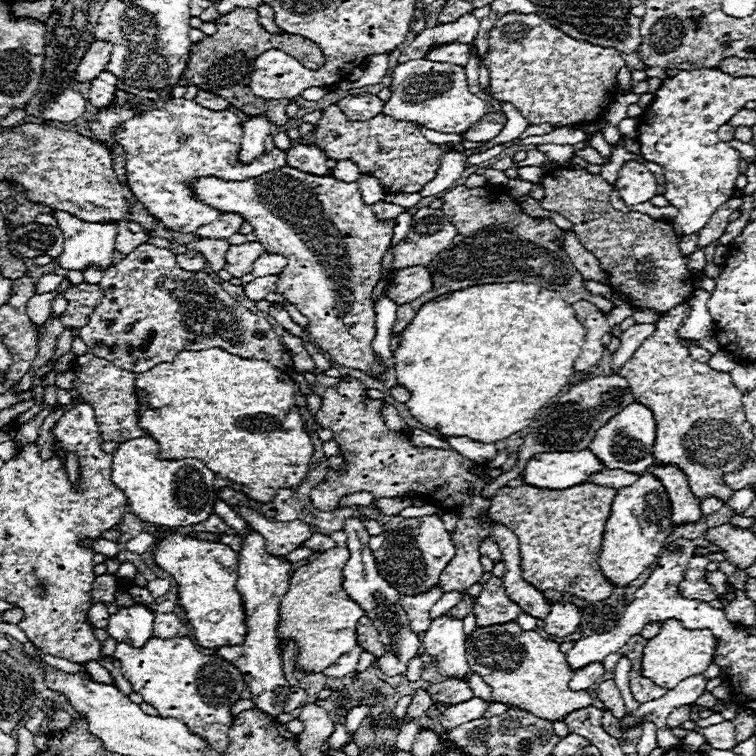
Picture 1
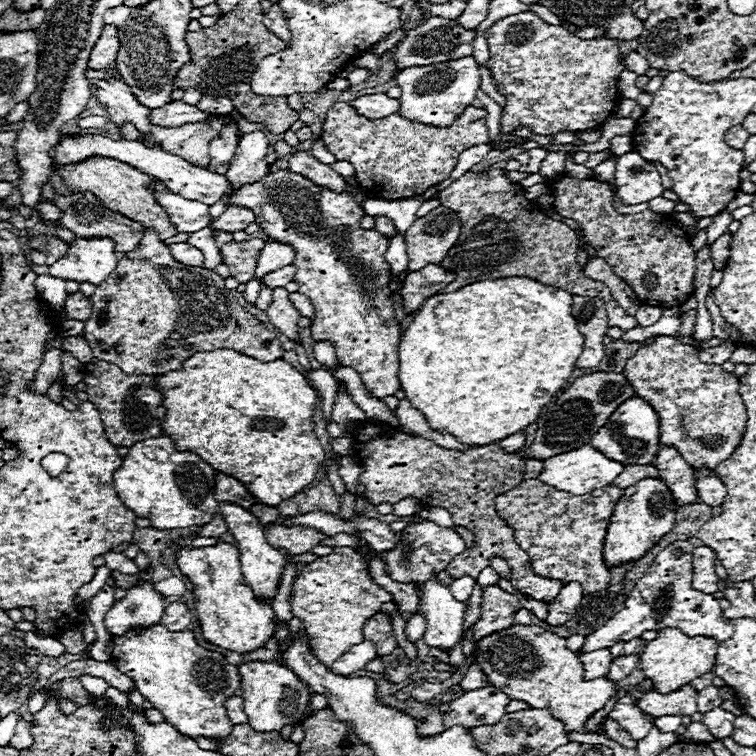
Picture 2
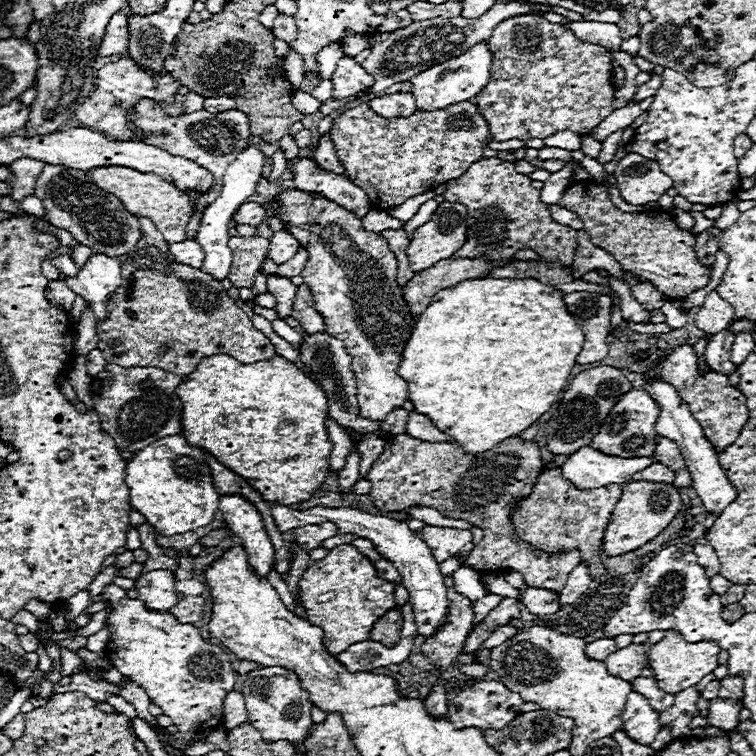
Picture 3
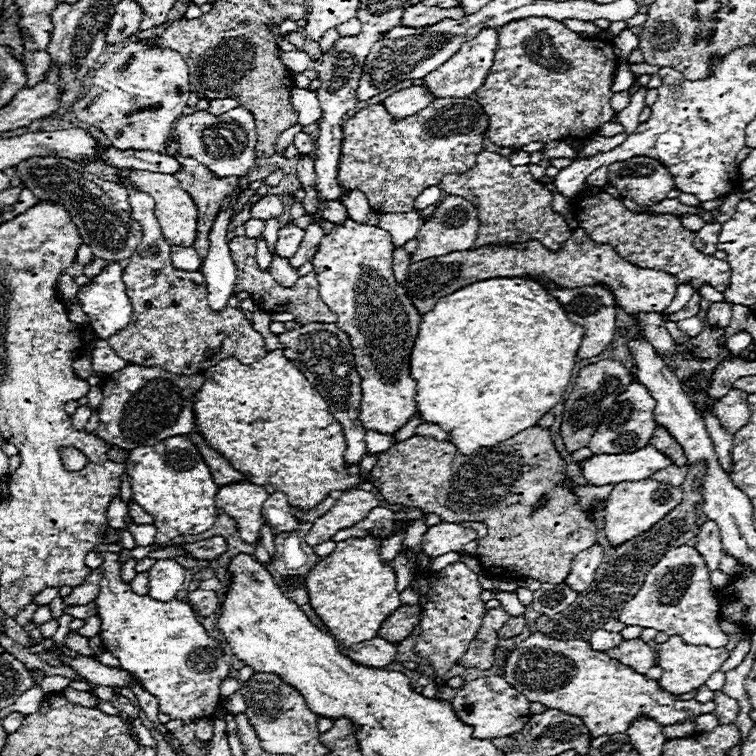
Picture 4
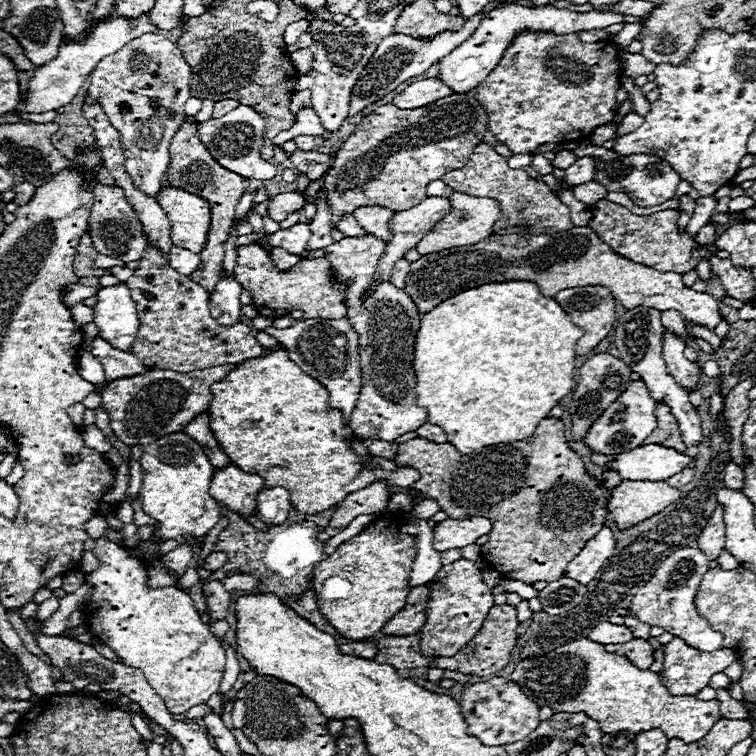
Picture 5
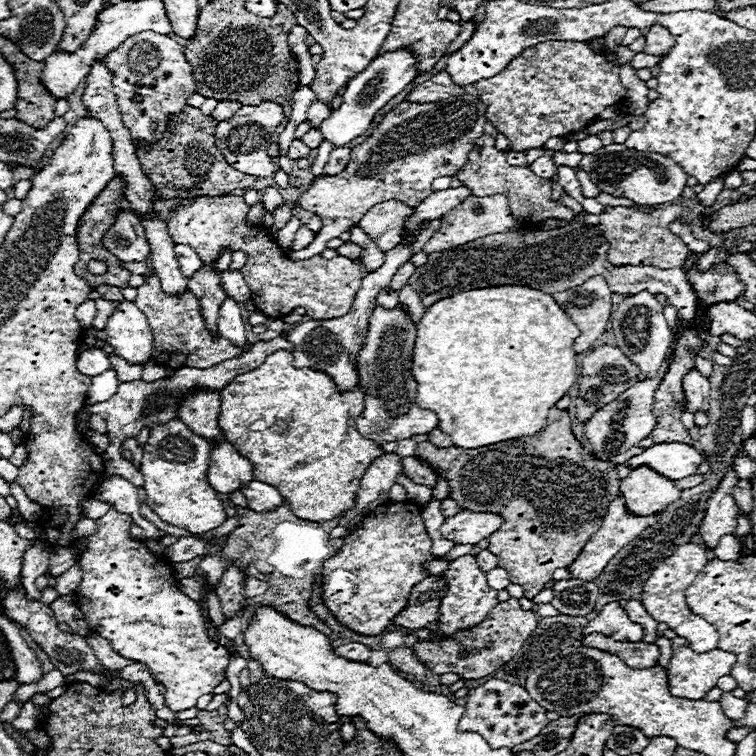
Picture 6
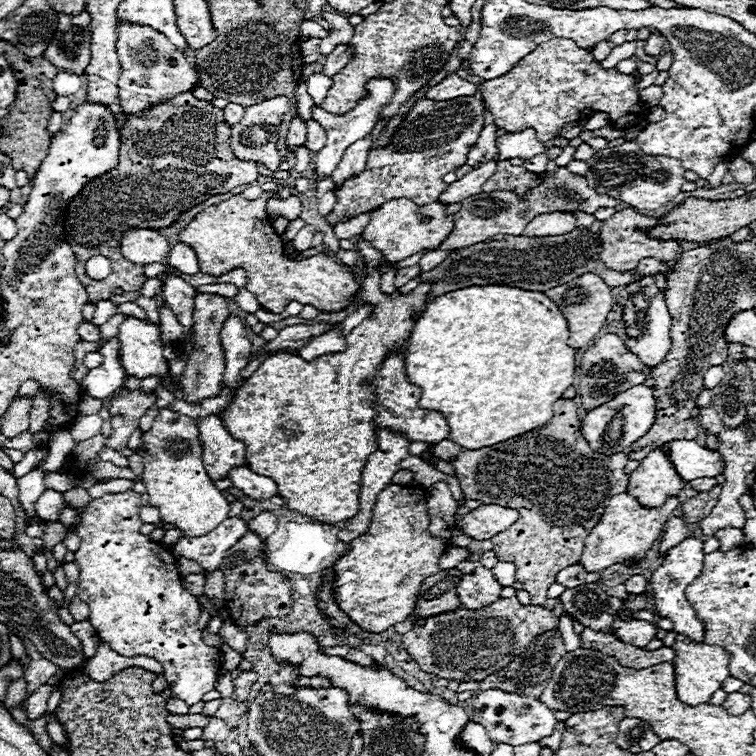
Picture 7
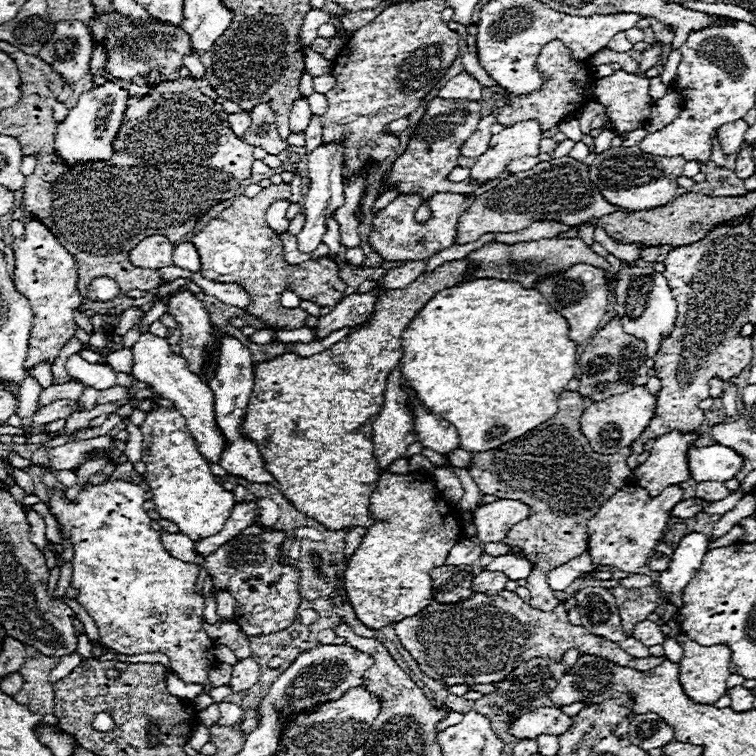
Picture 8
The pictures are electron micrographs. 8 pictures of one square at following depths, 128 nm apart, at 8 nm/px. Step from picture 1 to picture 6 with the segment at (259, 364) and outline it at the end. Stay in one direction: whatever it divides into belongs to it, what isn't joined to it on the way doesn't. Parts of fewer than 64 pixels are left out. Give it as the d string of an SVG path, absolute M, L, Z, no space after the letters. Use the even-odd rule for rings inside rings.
M278 350L252 372L236 376L222 388L220 396L222 406L218 426L224 432L224 438L234 444L244 458L258 466L258 480L268 480L268 484L280 488L292 514L304 520L326 522L354 508L360 476L364 476L372 460L382 454L376 442L360 436L354 422L360 412L364 412L364 388L360 384L348 392L340 392L326 372L294 368L292 352ZM414 456L404 458L404 460L406 460L406 476L410 476L414 484L422 484L422 486L428 486L428 488L436 486L436 476L430 468L422 466Z

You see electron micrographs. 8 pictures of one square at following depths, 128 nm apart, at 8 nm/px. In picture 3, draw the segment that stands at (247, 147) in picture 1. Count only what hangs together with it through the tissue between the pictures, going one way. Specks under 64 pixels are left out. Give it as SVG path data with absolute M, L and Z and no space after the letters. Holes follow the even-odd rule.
M246 148L240 158L236 158L236 162L232 162L224 174L224 186L222 186L222 192L220 196L206 208L204 212L204 218L202 218L202 224L200 224L200 230L196 234L196 242L202 246L206 258L204 258L204 264L200 270L212 274L218 282L222 282L224 278L228 278L230 274L230 266L232 266L232 250L228 246L228 230L232 228L232 216L236 214L236 210L240 208L240 204L248 202L248 198L256 192L256 186L258 186L258 180L260 180L260 174L262 174L262 166L264 166L264 154L256 148Z

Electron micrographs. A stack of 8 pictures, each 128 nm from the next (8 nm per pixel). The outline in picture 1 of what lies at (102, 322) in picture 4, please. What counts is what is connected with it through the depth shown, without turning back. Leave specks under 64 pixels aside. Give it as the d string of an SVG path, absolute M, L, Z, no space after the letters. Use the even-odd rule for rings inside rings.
M54 216L58 220L60 230L64 232L64 250L58 258L60 268L64 270L86 270L88 266L106 270L112 266L114 242L116 242L116 226L102 222L80 222L72 216Z

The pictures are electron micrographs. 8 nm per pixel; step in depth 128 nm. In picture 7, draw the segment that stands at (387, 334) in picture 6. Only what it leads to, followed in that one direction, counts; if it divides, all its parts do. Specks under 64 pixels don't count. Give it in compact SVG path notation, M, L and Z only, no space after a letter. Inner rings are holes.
M394 352L388 354L388 358L380 364L378 368L378 376L374 380L376 386L376 420L374 420L374 428L392 428L392 430L402 430L404 436L408 436L408 440L412 442L426 442L430 446L438 444L440 440L448 440L450 438L450 428L448 422L444 420L444 416L440 416L440 412L428 412L428 410L420 410L418 406L418 398L420 398L420 388L410 384L406 378L406 370L404 370L404 352Z

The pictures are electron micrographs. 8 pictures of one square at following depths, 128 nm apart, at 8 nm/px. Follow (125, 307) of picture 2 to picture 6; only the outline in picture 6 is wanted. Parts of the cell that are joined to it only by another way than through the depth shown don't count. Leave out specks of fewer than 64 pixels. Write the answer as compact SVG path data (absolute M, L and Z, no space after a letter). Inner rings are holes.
M146 30L128 36L106 56L106 60L108 68L112 68L114 74L112 84L116 88L122 120L132 132L132 142L156 142L166 130L166 122L170 120L170 116L180 114L188 96L196 92L194 70L188 64L182 46L170 36ZM150 272L150 274L152 276L148 278L148 282L138 288L136 306L148 316L148 324L154 334L154 348L156 348L154 362L164 364L166 368L182 368L182 366L210 368L224 360L242 356L250 348L250 344L246 344L244 350L240 350L240 348L228 344L228 340L224 340L220 336L212 338L204 326L204 318L200 316L198 300L190 292L186 292L182 298L164 294L160 288L158 276L154 272Z

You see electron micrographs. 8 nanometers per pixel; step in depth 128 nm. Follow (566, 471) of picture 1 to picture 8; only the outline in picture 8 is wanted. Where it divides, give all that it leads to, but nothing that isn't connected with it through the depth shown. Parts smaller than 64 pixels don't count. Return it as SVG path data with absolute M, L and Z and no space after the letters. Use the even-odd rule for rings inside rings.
M722 444L706 448L690 448L688 464L696 482L726 482L736 478L744 466L744 458Z

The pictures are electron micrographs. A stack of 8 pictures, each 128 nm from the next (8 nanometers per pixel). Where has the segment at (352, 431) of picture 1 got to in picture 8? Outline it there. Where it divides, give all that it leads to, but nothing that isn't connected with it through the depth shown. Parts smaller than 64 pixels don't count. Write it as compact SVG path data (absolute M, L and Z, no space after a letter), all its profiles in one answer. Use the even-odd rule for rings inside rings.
M564 390L558 396L558 408L560 410L552 420L536 426L518 440L510 440L492 452L476 454L470 470L470 476L476 480L482 494L494 494L498 498L512 496L514 500L528 500L528 504L532 504L532 516L516 524L516 528L504 538L504 544L520 546L524 550L524 558L532 564L532 574L526 584L532 594L528 604L546 612L562 604L548 586L546 572L586 550L588 520L608 496L632 480L632 472L626 466L630 448L612 456L600 456L582 436L578 422L586 406L580 392Z

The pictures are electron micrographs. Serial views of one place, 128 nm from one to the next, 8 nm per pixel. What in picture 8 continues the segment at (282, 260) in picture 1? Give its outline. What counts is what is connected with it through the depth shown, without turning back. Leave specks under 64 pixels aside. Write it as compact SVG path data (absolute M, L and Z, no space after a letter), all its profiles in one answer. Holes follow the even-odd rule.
M330 144L330 146L320 146L312 150L306 156L306 176L310 180L310 188L304 198L304 214L306 214L306 224L304 230L296 236L298 238L298 248L302 252L314 252L326 234L326 218L334 216L334 212L344 204L344 184L342 184L342 146L340 144Z

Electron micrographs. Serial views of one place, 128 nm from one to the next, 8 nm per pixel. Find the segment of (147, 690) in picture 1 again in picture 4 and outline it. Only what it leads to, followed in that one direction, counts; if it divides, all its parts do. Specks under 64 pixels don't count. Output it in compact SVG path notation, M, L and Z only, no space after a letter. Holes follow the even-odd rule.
M98 552L98 556L104 560L100 566L104 576L94 602L96 616L102 622L98 636L104 648L120 660L120 666L136 674L144 690L158 698L160 712L174 720L180 718L184 724L190 724L192 718L210 718L220 704L220 682L230 672L220 644L208 636L186 600L160 602L150 596L138 596L120 578L118 554Z

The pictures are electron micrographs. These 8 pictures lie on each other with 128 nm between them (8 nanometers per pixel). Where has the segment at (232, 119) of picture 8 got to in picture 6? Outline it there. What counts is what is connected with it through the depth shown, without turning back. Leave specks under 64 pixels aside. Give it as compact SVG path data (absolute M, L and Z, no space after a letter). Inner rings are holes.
M220 102L220 104L216 106L216 110L212 112L212 116L214 116L218 122L224 122L224 120L232 118L238 108L240 108L240 104L236 104L236 102Z

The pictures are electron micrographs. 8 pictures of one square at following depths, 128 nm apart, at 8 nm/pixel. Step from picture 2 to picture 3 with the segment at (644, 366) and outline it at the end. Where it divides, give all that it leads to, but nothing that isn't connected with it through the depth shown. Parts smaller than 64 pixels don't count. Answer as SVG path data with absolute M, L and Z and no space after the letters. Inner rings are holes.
M682 346L682 348L672 350L668 354L668 358L658 368L652 368L648 372L648 376L662 378L676 388L680 398L690 406L690 412L694 414L694 418L704 428L704 434L712 440L712 446L716 448L716 452L722 452L728 444L732 444L740 436L740 430L748 420L746 396L740 390L728 386L726 376L720 376L716 372L710 372L708 376L700 376L698 374L698 360L696 360L696 354L690 346Z

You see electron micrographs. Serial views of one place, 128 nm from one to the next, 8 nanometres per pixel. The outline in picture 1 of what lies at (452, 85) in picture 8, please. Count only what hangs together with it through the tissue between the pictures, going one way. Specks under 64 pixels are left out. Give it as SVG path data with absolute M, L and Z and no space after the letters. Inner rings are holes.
M376 94L348 96L340 100L340 108L350 120L370 120L382 112L384 104L386 102L380 100Z

